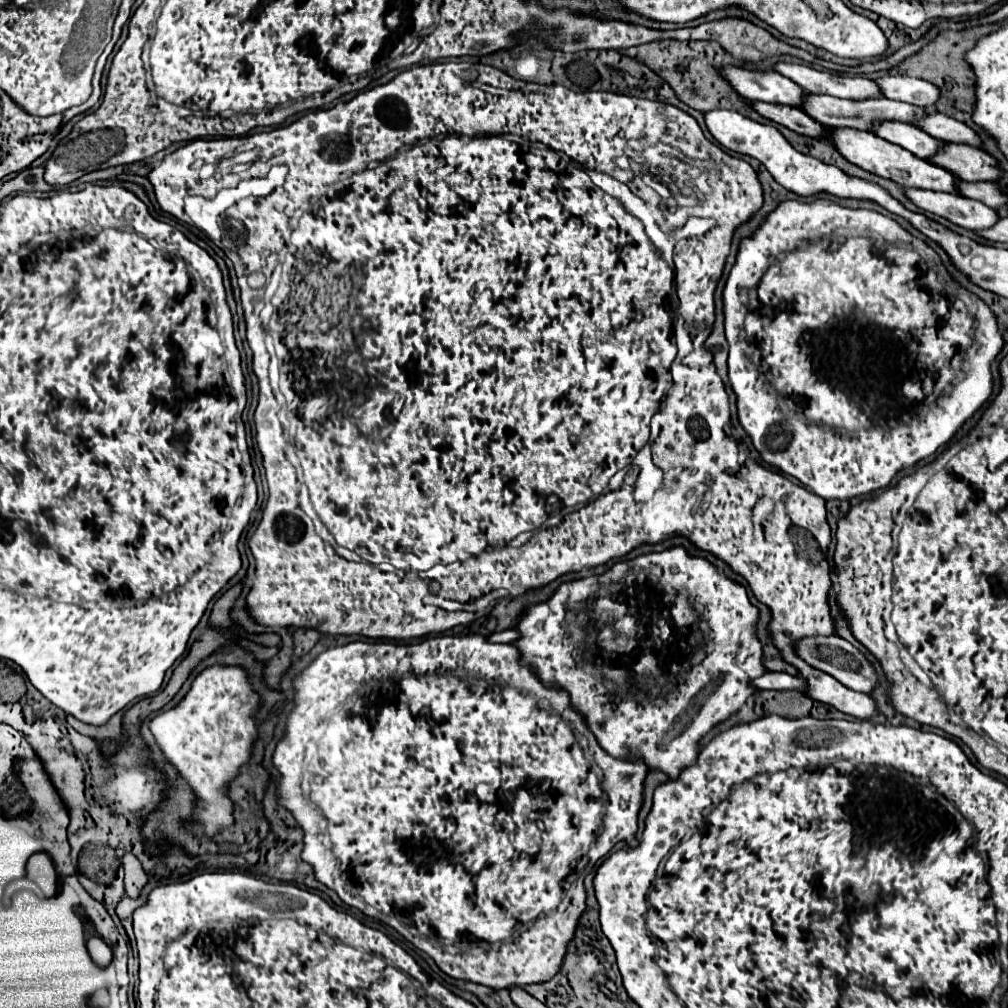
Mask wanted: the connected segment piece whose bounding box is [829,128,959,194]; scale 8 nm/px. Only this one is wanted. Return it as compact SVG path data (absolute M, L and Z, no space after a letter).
M833 128L829 134L829 142L851 162L861 166L863 170L877 174L881 178L889 178L895 180L899 186L903 188L921 188L921 190L939 190L939 192L957 192L957 184L959 180L955 178L955 174L951 174L949 170L935 166L923 158L915 158L915 154L893 146L891 142L879 138L873 132L861 132L861 130L851 130L851 128Z

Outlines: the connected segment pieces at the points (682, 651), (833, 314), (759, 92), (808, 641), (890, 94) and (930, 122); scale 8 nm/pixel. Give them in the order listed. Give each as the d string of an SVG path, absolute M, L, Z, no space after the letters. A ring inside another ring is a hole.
M675 546L675 548L669 548L669 550L662 552L640 555L629 562L617 562L602 575L581 578L579 580L573 580L573 582L563 582L563 584L553 592L553 596L547 598L545 602L533 602L533 604L527 604L527 606L525 606L525 610L523 610L523 612L519 614L519 618L517 618L517 624L513 626L513 628L519 632L519 638L517 638L515 642L511 642L511 644L515 644L515 648L519 648L519 652L521 652L519 664L521 664L521 666L529 666L529 668L537 674L537 678L541 680L543 686L547 686L547 688L553 688L553 686L555 686L555 688L561 688L561 690L565 690L565 692L569 694L571 706L573 706L581 716L585 716L585 722L587 722L589 730L595 734L599 746L601 746L607 754L611 754L611 756L615 756L615 758L619 758L619 760L643 760L643 764L645 764L649 770L653 770L653 768L655 768L655 770L661 770L661 772L667 774L671 780L675 780L675 778L681 774L683 768L687 768L689 764L697 762L697 756L699 756L699 752L701 752L699 744L701 744L703 736L707 736L719 722L729 720L735 712L739 712L739 708L747 702L747 698L749 698L751 694L757 692L757 688L751 684L751 678L759 678L763 672L767 672L767 668L765 668L765 664L763 664L763 646L761 646L761 640L757 638L757 630L755 630L757 620L759 620L759 608L751 604L751 600L749 600L747 590L745 590L743 584L739 584L739 582L727 578L727 576L725 576L715 564L711 564L707 558L703 558L703 556L691 556L689 552L685 552L685 548L677 548L677 546ZM571 600L579 600L579 602L587 604L589 610L585 610L585 612L573 610L573 608L569 606ZM695 604L697 604L699 608L705 608L705 610L703 610L703 616L701 616L701 618L703 618L703 626L701 626L701 622L699 622L701 618L699 618L699 610L697 610ZM565 624L569 624L571 628L583 628L585 634L591 634L591 632L597 634L597 636L595 636L595 650L591 650L591 652L589 652L589 658L587 658L589 664L587 664L587 662L581 664L581 662L575 662L575 660L573 660L575 654L581 654L585 648L581 648L577 642L573 642L573 640L569 638L569 634L567 634L567 630L565 630Z
M819 198L815 202L783 200L777 204L777 208L773 212L769 212L765 216L765 220L759 224L759 228L751 236L741 240L739 252L737 252L737 262L731 268L722 294L725 336L729 344L728 377L731 386L733 386L733 392L737 396L739 424L751 438L755 450L759 452L759 456L765 464L797 478L803 486L807 486L811 492L815 492L823 500L851 500L857 496L865 496L873 490L885 488L899 470L911 468L919 460L937 452L937 448L947 444L961 430L961 426L989 400L991 390L993 390L991 362L997 358L1005 346L999 320L995 318L995 312L983 300L981 300L981 306L971 316L967 304L959 296L953 296L945 290L945 284L941 282L943 274L940 268L943 268L943 264L939 262L939 256L923 240L911 236L893 218L883 216L875 210L847 208L847 206L841 206L841 204L837 204L833 200L825 200L825 198ZM769 254L773 254L773 256L779 254L779 258L775 258L775 262L771 262L771 266L767 264ZM971 326L977 326L973 338L971 338ZM855 336L861 336L861 340L855 342ZM757 380L765 380L769 390L761 390L757 386Z
M729 66L723 68L723 76L743 98L751 102L759 100L803 108L803 102L807 100L807 92L799 84L777 72L751 72Z
M811 636L811 638L803 638L795 644L797 654L811 666L831 674L833 678L837 678L843 686L857 690L857 692L873 692L879 686L879 676L877 670L873 668L873 664L865 658L865 654L855 648L851 642L843 640L841 636Z
M885 76L885 78L879 78L877 84L883 90L885 98L909 102L925 108L931 108L941 94L941 90L935 84L927 80L911 78L911 76Z
M931 112L927 118L919 120L915 126L943 142L967 144L967 146L977 146L977 148L983 146L981 138L977 136L977 132L973 128L969 128L967 124L963 124L951 116L945 116L941 112Z

